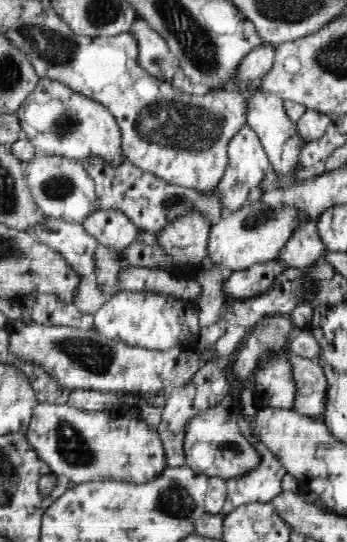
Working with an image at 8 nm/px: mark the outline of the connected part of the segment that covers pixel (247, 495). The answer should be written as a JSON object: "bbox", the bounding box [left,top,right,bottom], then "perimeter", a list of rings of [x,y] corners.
{"bbox":[222,413,287,516],"perimeter":[[[243,413],[240,415],[239,428],[240,433],[246,438],[246,441],[254,447],[254,451],[258,451],[262,462],[254,470],[247,471],[246,474],[240,475],[238,478],[226,479],[227,496],[226,502],[222,510],[222,516],[236,510],[240,506],[250,505],[253,503],[271,503],[271,500],[278,497],[283,492],[281,487],[282,478],[287,474],[282,464],[272,455],[272,452],[262,443],[259,437],[253,436],[251,433],[250,422],[255,420],[256,415],[249,418]]]}

